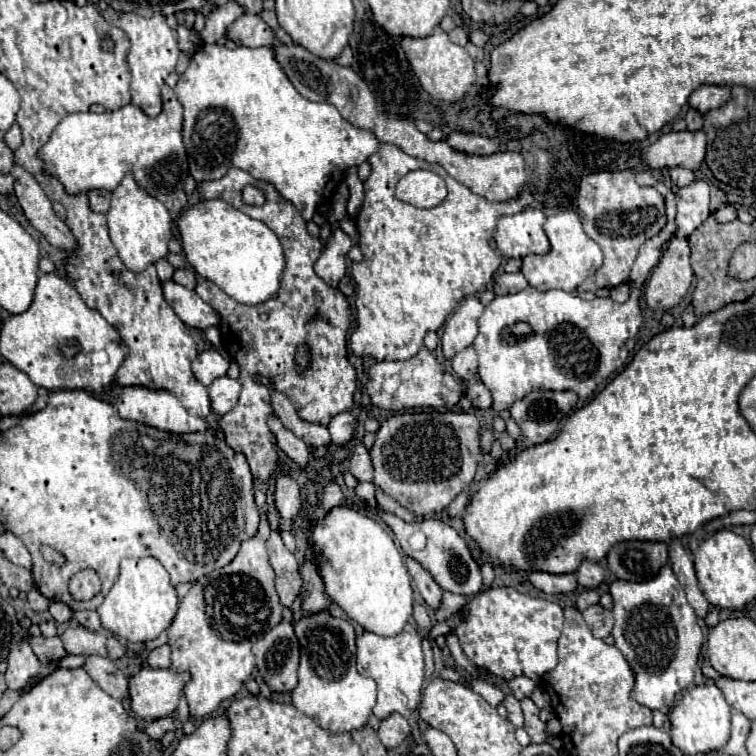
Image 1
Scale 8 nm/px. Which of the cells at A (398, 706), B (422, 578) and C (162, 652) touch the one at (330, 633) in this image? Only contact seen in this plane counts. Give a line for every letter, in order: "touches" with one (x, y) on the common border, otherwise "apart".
A: touches (365, 676)
B: apart
C: apart

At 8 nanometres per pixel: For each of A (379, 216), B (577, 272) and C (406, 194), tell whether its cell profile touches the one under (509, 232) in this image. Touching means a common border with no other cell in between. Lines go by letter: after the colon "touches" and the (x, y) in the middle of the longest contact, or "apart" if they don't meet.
A: touches (495, 228)
B: touches (548, 242)
C: apart

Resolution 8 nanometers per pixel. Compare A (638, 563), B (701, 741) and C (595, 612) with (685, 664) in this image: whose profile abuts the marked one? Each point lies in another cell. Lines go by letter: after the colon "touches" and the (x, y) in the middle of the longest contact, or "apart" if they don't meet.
A: touches (645, 580)
B: touches (694, 671)
C: touches (613, 621)

